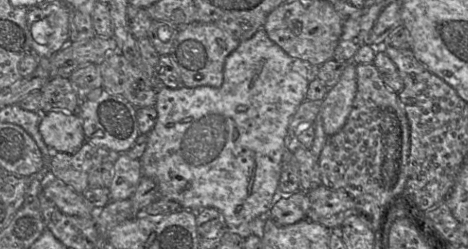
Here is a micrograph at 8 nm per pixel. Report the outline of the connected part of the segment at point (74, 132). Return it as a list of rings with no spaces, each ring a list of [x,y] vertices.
[[[52,110],[41,114],[39,131],[53,152],[74,154],[85,143],[83,122],[78,113]]]

